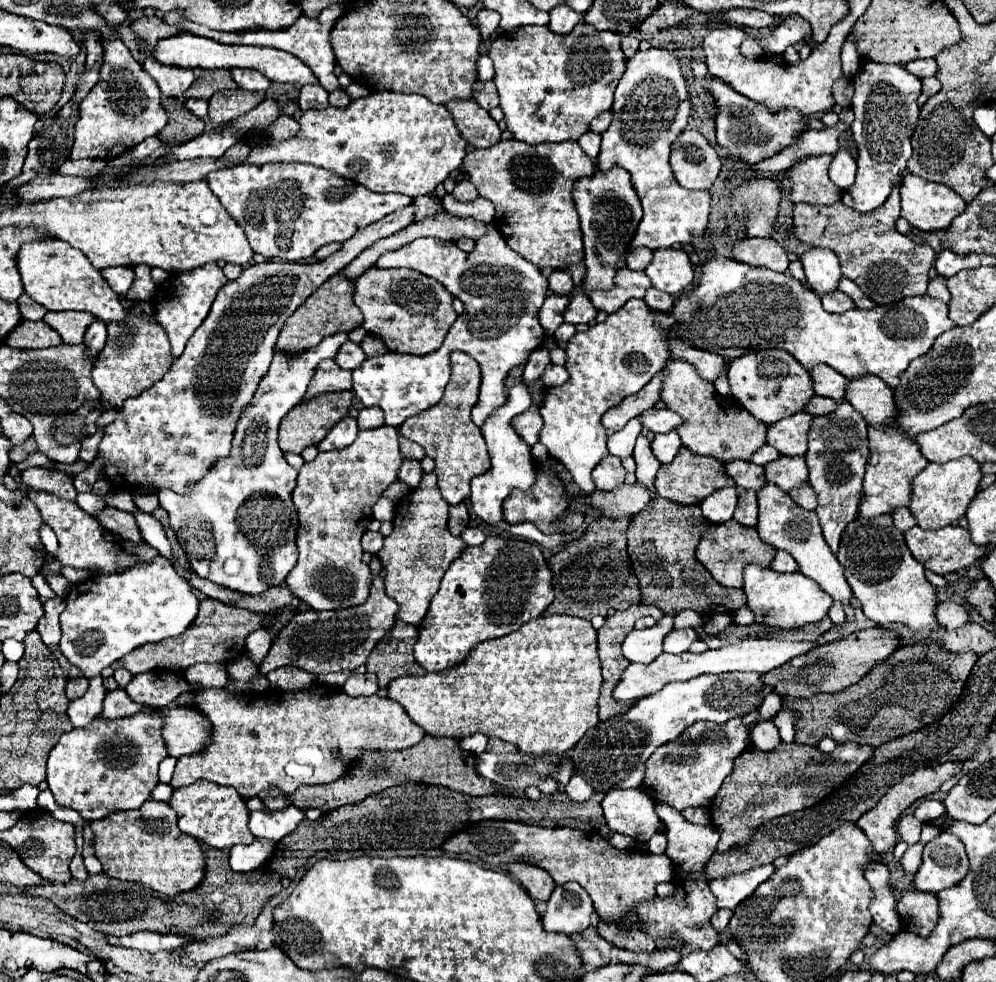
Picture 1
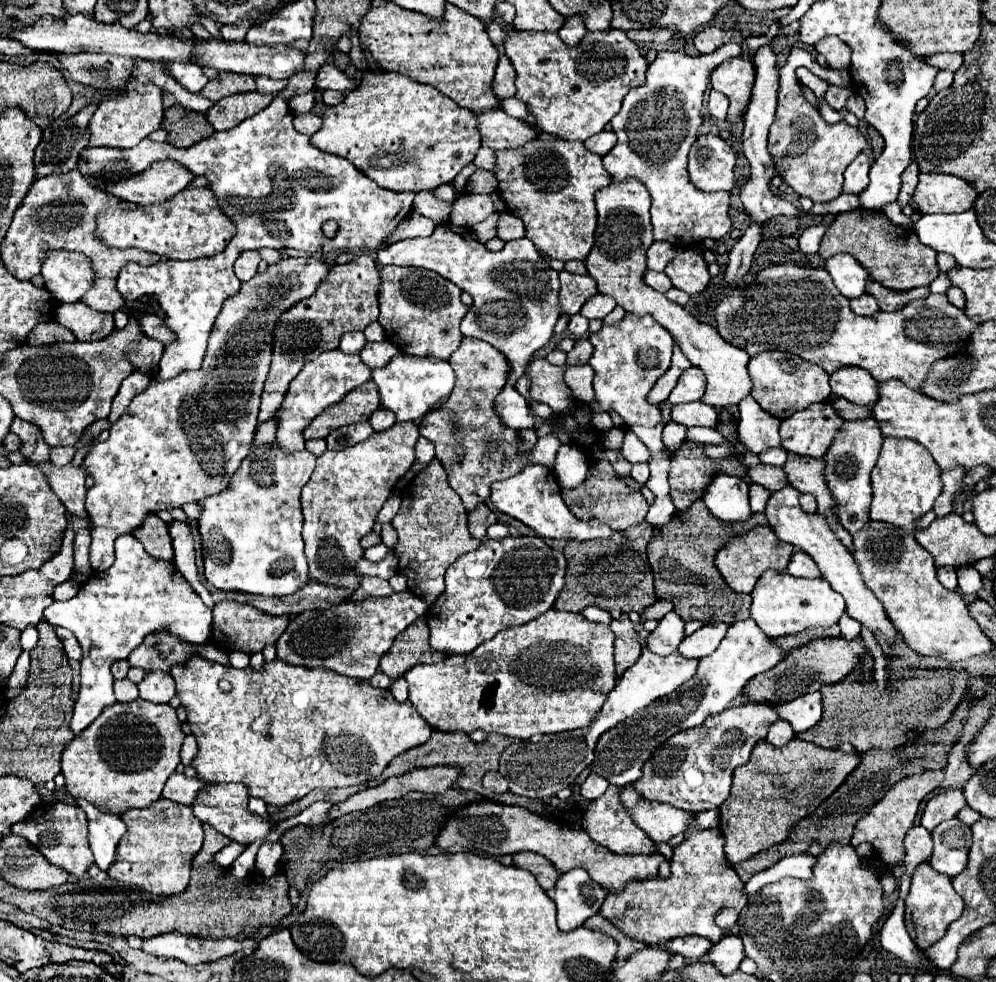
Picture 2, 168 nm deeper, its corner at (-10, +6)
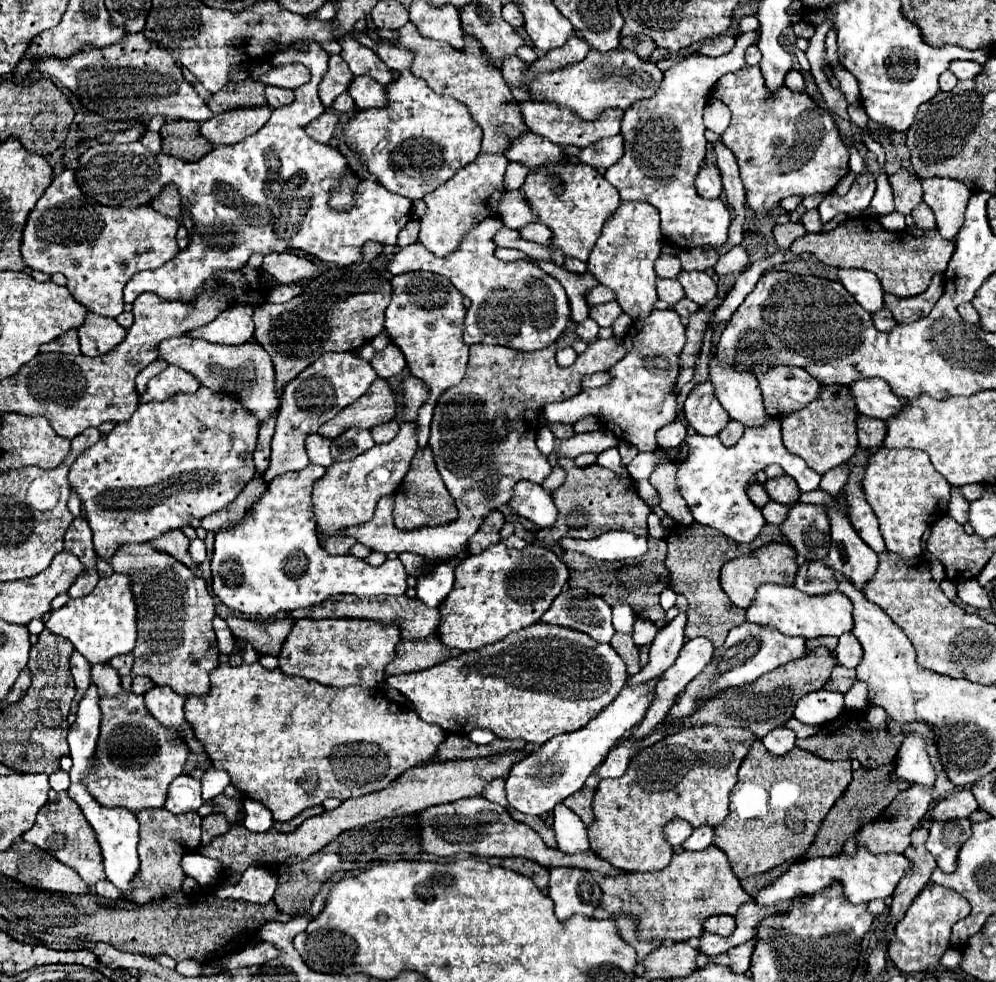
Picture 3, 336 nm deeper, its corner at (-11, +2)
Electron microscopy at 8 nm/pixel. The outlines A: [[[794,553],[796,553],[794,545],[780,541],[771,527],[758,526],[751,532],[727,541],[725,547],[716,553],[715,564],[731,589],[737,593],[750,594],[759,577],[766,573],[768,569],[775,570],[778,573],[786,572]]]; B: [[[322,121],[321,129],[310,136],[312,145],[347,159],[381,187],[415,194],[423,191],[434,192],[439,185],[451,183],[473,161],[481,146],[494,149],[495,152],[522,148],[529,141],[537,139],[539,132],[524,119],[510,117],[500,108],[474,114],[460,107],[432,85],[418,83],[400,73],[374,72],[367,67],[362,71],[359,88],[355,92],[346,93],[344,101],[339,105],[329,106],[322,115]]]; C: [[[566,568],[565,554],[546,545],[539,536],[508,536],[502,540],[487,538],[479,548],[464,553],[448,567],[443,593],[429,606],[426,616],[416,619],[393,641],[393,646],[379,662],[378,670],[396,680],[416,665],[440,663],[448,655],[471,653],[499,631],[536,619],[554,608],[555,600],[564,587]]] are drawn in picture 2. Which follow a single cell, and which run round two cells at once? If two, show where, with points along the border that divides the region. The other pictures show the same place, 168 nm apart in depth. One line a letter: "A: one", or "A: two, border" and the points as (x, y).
A: one
B: two, border (476, 114), (478, 130), (481, 145)
C: two, border (426, 616), (425, 620), (429, 629), (429, 643), (436, 650), (446, 655)

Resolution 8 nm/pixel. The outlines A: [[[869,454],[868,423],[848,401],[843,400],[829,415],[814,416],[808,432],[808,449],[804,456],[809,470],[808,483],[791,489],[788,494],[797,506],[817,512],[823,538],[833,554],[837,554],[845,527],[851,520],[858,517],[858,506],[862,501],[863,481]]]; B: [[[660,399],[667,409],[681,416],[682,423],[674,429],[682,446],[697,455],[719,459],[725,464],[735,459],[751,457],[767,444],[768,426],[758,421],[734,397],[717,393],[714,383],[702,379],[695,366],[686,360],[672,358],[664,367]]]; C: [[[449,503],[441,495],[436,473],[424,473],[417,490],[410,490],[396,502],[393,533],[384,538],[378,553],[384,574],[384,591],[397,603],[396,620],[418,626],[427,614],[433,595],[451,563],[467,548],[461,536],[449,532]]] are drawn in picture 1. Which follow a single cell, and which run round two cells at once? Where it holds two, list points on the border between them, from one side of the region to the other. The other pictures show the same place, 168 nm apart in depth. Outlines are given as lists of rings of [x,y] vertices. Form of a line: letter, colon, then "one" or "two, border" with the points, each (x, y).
A: two, border (808, 481), (816, 493), (817, 504), (814, 510)
B: one
C: one

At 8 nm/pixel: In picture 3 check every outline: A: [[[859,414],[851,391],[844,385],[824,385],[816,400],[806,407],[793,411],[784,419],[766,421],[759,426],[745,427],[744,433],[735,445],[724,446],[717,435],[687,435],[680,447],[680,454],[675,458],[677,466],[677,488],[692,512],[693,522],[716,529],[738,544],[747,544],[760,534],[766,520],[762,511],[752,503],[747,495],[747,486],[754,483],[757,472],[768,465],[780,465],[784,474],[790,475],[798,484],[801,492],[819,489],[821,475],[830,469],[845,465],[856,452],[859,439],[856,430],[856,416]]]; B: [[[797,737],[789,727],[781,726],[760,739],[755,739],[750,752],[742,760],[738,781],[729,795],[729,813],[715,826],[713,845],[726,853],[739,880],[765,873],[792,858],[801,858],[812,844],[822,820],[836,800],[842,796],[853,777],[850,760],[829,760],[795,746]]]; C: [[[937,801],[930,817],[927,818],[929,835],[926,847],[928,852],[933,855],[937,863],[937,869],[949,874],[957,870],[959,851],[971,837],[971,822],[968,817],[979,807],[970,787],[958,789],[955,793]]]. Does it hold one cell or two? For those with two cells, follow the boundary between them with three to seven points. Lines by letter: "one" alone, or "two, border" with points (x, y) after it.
A: two, border (781, 420), (780, 433), (783, 445), (790, 452), (799, 456), (820, 475)
B: two, border (761, 740), (763, 745), (776, 755), (781, 755), (795, 746)
C: two, border (967, 818), (958, 817), (950, 820), (936, 821), (928, 825)

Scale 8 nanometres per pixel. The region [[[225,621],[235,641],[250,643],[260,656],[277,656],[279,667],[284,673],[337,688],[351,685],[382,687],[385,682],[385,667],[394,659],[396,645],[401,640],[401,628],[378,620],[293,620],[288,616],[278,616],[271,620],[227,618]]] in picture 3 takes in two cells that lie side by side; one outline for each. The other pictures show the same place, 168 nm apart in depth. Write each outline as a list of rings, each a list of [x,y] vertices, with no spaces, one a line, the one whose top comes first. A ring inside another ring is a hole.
[[[278,616],[271,620],[227,618],[225,621],[235,641],[250,643],[260,656],[280,654],[281,647],[294,626],[293,619],[288,616]]]
[[[304,618],[293,622],[294,626],[277,655],[284,673],[337,688],[351,685],[379,688],[384,685],[385,667],[394,659],[396,645],[401,640],[401,628],[358,618]]]

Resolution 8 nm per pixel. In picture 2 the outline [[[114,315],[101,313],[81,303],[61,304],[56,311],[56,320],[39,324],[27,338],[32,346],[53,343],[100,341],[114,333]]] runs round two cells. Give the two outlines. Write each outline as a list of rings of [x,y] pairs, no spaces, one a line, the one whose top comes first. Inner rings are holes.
[[[81,303],[61,304],[56,311],[56,320],[72,331],[77,341],[100,341],[114,333],[112,313],[101,313]]]
[[[57,320],[47,324],[39,324],[38,328],[31,332],[27,338],[27,344],[32,346],[52,345],[53,343],[74,343],[75,335],[64,325],[57,323]]]

